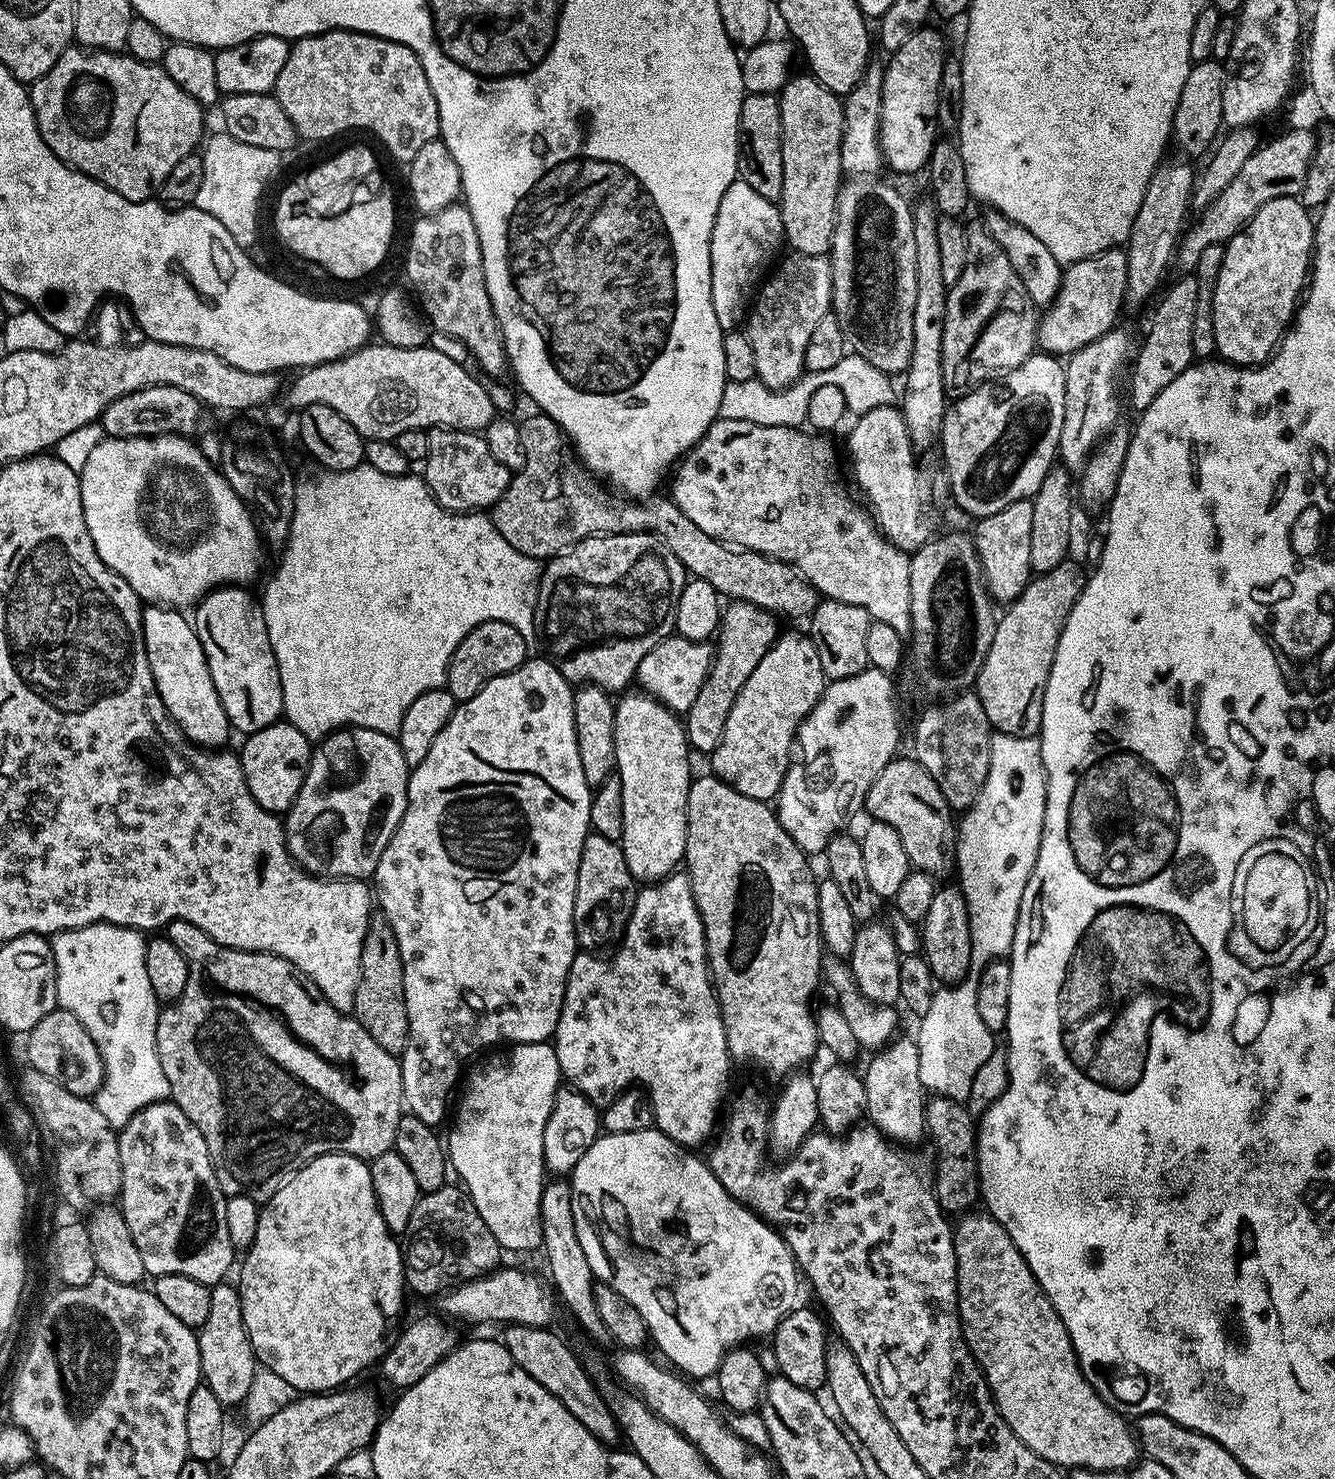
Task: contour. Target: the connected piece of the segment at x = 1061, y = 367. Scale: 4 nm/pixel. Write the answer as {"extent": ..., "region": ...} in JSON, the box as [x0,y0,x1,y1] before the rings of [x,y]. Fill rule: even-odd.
{"extent":[938,354,1066,518],"region":[[[1034,354],[1022,362],[1014,371],[1003,377],[1004,384],[992,382],[987,386],[977,386],[969,390],[965,396],[959,397],[949,407],[948,413],[944,416],[944,425],[938,437],[938,448],[944,451],[944,464],[948,467],[948,484],[952,487],[952,496],[956,504],[964,512],[969,512],[972,518],[998,514],[998,510],[1006,510],[1010,502],[1018,502],[1035,497],[1036,492],[1042,486],[1042,482],[1048,476],[1048,471],[1057,463],[1060,451],[1060,435],[1062,434],[1062,422],[1064,421],[1064,403],[1066,402],[1066,382],[1064,381],[1065,365],[1057,357],[1051,354]]]}

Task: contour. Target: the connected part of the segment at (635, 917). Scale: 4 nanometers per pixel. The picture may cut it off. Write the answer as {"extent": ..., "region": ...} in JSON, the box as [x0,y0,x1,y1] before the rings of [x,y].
{"extent":[554,870,728,1150],"region":[[[677,870],[670,876],[665,876],[659,882],[649,883],[641,887],[636,893],[636,902],[632,906],[632,913],[628,925],[623,928],[620,949],[613,954],[612,960],[599,960],[596,954],[577,954],[568,971],[566,994],[562,1002],[562,1010],[558,1018],[554,1047],[558,1054],[560,1075],[571,1087],[581,1092],[590,1103],[597,1106],[607,1106],[620,1095],[621,1092],[639,1085],[646,1093],[652,1104],[652,1115],[655,1127],[665,1132],[676,1144],[689,1150],[699,1149],[699,1144],[707,1145],[713,1139],[718,1128],[716,1115],[720,1112],[720,1103],[724,1100],[724,1087],[728,1084],[728,1043],[726,1032],[720,1014],[720,1004],[716,1000],[716,990],[712,986],[712,974],[708,970],[708,951],[704,941],[704,923],[696,900],[692,896],[692,883],[688,880],[687,871]]]}

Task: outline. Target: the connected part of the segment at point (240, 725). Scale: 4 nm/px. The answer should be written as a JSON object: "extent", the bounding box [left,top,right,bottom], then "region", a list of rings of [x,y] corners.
{"extent":[194,586,284,734],"region":[[[244,586],[214,588],[194,608],[194,627],[206,654],[206,666],[210,666],[210,678],[214,678],[214,690],[218,690],[229,725],[235,731],[237,728],[240,734],[262,730],[284,716],[284,691],[278,662],[274,658],[274,646],[270,646],[270,634],[266,630],[264,609],[261,601],[257,597],[255,600],[248,591]]]}

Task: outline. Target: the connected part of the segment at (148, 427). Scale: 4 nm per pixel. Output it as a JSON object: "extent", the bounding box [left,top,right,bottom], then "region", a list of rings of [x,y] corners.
{"extent":[99,386,202,440],"region":[[[150,386],[142,390],[134,390],[122,398],[114,398],[110,406],[99,418],[104,428],[105,437],[113,440],[129,440],[139,436],[186,436],[197,435],[201,427],[200,411],[202,405],[186,390],[178,390],[178,386]]]}

